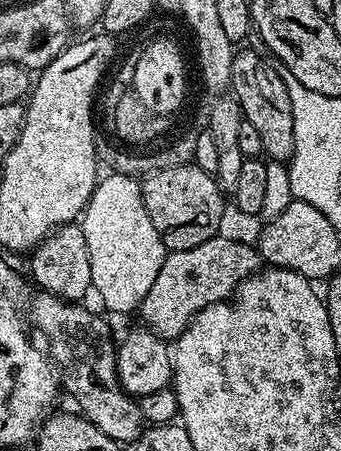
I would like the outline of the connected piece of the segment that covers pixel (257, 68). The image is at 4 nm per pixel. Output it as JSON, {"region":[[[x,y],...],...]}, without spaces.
{"region":[[[241,50],[232,61],[230,89],[233,97],[239,101],[245,121],[261,132],[263,154],[272,162],[286,163],[293,156],[293,112],[289,104],[287,78],[278,69],[275,71],[257,51]]]}

